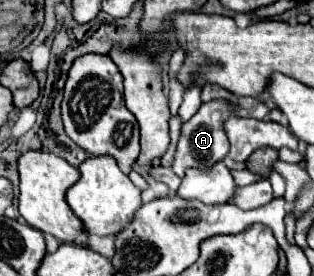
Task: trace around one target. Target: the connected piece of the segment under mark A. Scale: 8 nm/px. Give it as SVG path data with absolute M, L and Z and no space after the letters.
M214 100L214 102L206 102L202 104L202 108L182 126L180 132L180 140L178 140L178 148L176 148L176 156L172 162L172 170L182 178L184 172L188 168L198 168L198 170L208 170L210 166L214 166L218 160L222 160L228 150L230 150L230 142L228 136L224 132L224 120L228 116L232 116L230 112L232 108L226 102Z

